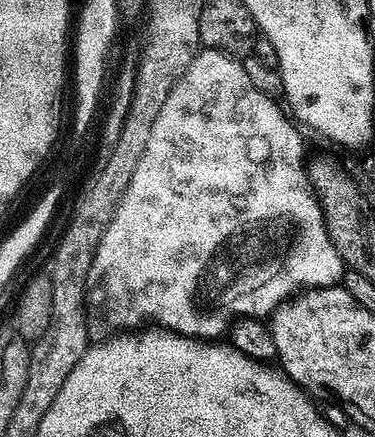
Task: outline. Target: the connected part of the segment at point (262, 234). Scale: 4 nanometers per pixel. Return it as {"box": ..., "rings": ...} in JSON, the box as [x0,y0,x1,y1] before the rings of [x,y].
{"box":[89,48,343,338],"rings":[[[213,48],[198,51],[189,69],[177,79],[171,94],[167,94],[167,102],[159,108],[159,118],[155,118],[151,138],[147,138],[147,150],[143,150],[143,158],[139,158],[135,174],[131,174],[131,182],[127,182],[127,190],[121,196],[91,262],[89,275],[95,278],[91,288],[91,308],[101,315],[107,327],[113,328],[109,330],[133,330],[142,322],[156,322],[162,328],[178,332],[180,336],[221,338],[230,331],[231,321],[237,317],[268,317],[281,301],[300,290],[331,288],[342,279],[343,265],[339,250],[331,246],[323,210],[309,181],[305,144],[301,141],[302,129],[277,103],[274,97],[255,90],[251,78],[247,78],[244,63],[238,57],[216,52]]]}

